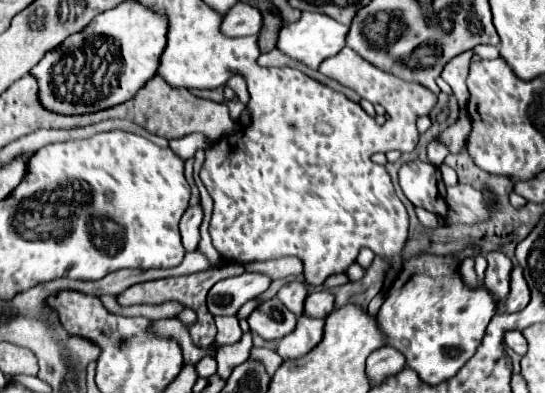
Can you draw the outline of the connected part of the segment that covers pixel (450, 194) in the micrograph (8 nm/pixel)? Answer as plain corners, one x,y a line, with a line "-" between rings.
471,185
447,187
447,223
451,225
475,225
489,221
489,211
483,205
481,193

